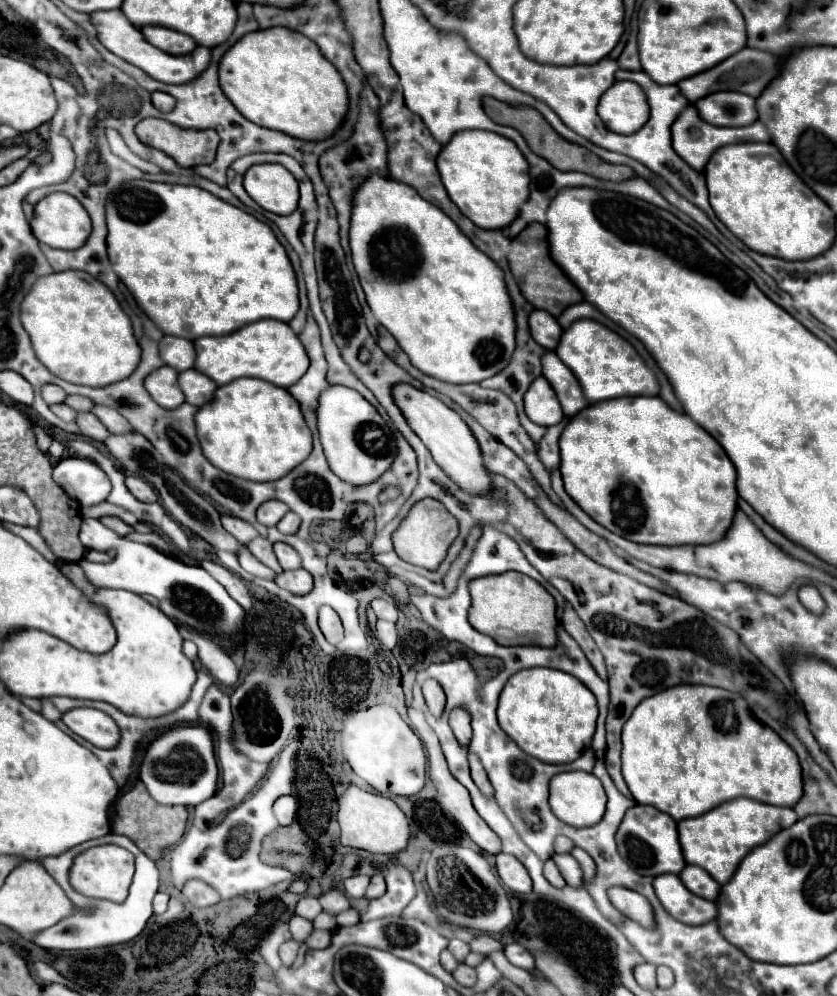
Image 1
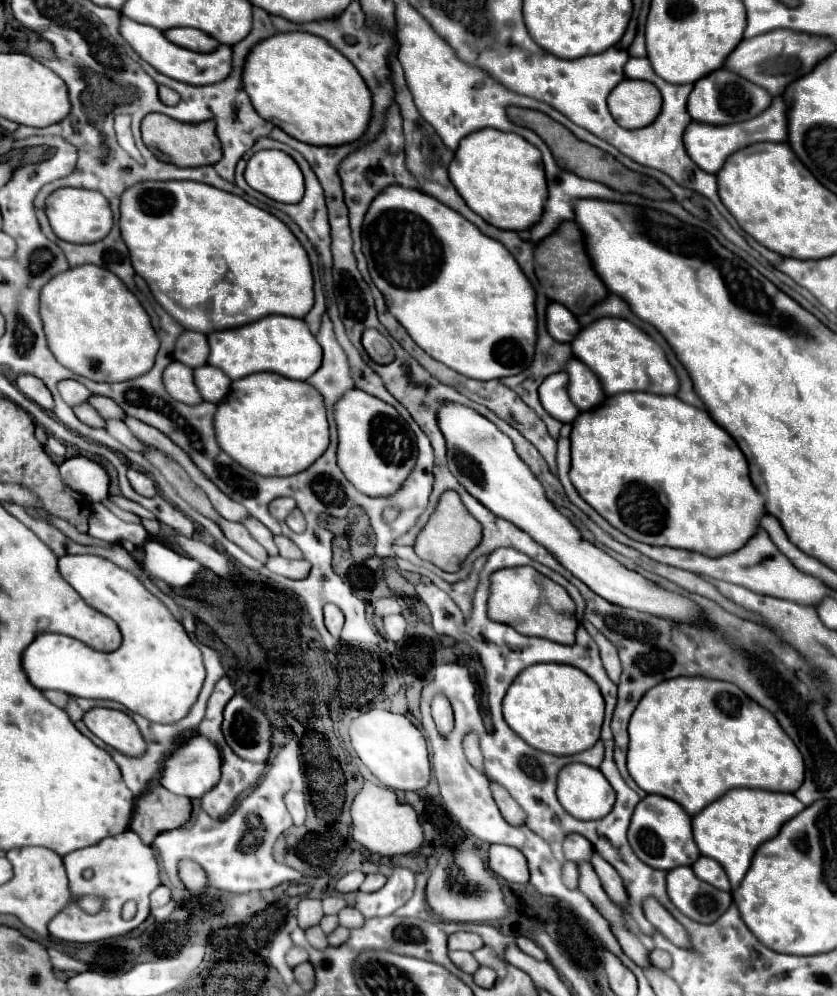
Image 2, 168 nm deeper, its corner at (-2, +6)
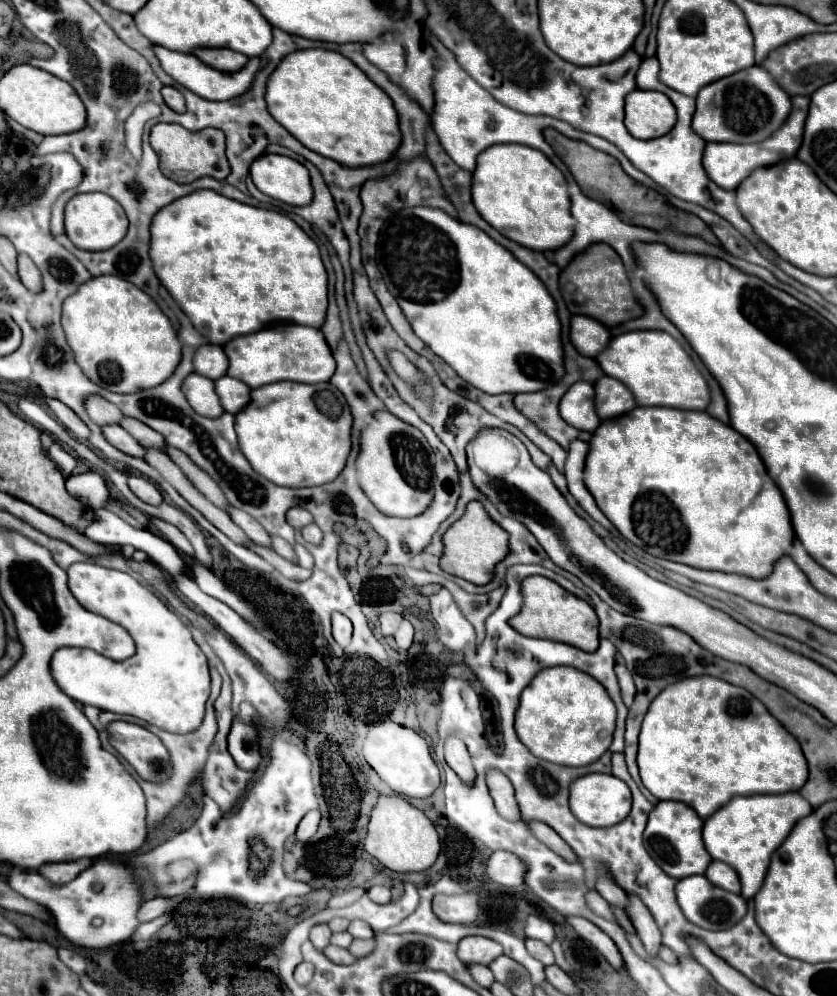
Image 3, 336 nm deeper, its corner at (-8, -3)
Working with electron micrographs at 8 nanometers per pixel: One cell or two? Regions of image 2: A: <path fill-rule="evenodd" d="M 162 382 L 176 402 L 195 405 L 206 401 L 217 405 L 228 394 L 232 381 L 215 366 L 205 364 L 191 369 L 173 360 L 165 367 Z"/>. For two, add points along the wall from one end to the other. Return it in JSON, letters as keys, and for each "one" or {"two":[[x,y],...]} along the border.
{"A":{"two":[[193,369],[193,382],[202,400]]}}

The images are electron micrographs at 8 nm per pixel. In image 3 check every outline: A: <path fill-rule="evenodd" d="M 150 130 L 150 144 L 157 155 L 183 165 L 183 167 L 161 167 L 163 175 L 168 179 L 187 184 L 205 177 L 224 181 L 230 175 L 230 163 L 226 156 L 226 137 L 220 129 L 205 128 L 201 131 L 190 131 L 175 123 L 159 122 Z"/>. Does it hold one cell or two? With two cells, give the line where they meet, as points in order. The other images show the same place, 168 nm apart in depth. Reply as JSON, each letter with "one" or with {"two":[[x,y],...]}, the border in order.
{"A":"one"}

